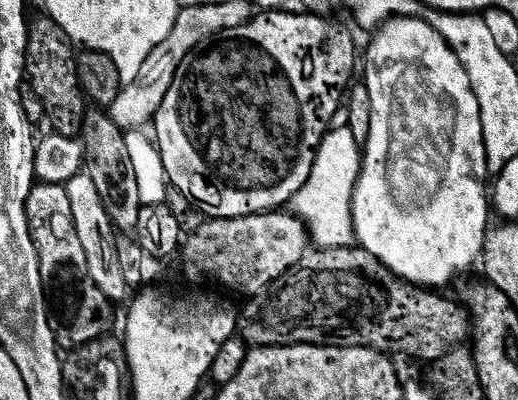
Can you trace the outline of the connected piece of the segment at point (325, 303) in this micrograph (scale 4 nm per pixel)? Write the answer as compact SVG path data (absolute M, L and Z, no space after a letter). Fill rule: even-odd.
M325 248L308 251L303 261L293 266L259 296L252 296L237 316L237 332L251 348L280 348L290 344L316 344L326 348L372 348L375 352L412 356L434 362L445 358L468 339L473 325L469 312L455 300L446 300L435 290L408 284L395 276L364 248Z

